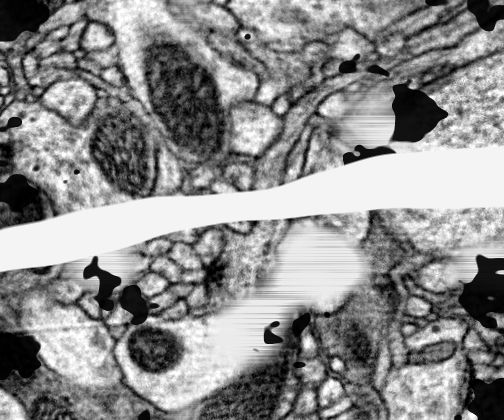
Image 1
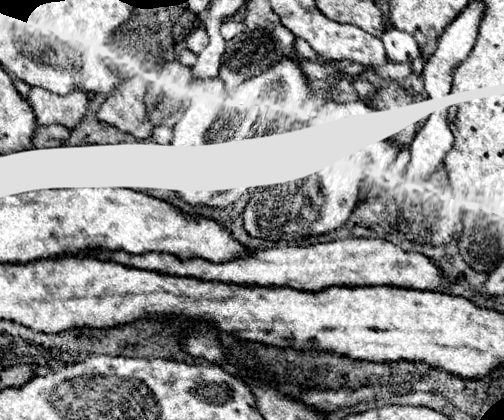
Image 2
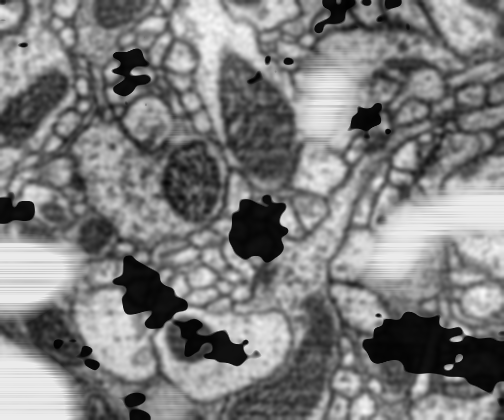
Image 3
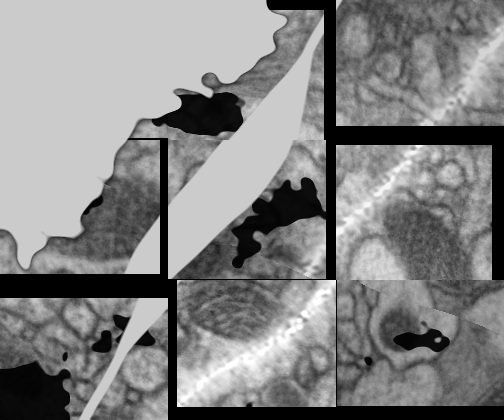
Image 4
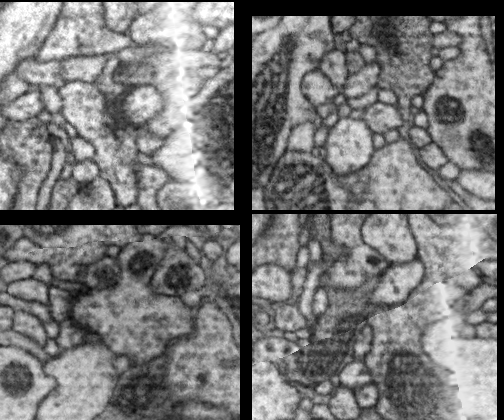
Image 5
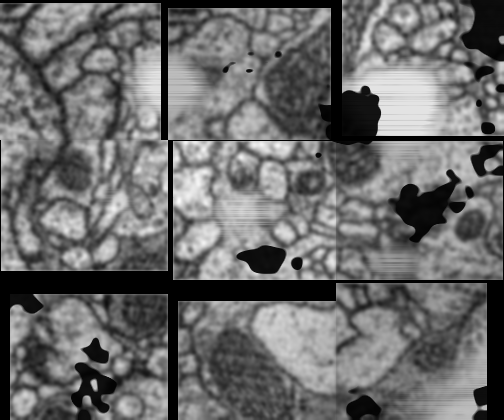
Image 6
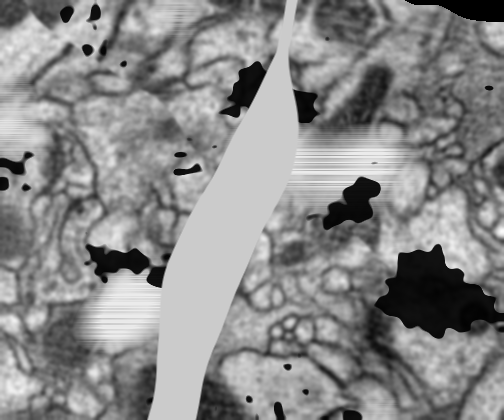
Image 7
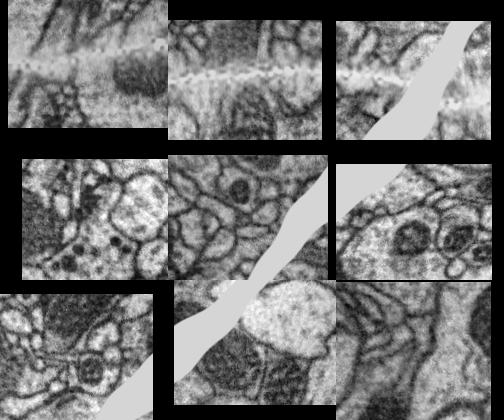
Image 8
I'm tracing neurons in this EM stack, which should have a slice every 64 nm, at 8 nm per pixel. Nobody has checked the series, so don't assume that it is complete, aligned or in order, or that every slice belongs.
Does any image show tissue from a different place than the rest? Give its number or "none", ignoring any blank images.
2

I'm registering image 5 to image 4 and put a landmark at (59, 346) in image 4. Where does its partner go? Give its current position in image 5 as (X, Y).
(349, 70)

